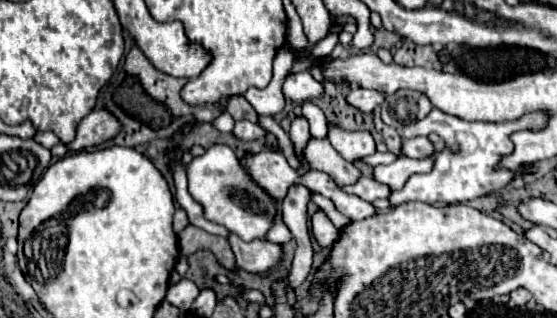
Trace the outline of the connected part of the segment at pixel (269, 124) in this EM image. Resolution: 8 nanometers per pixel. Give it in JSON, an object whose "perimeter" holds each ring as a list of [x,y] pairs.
{"perimeter":[[[260,116],[260,122],[258,122],[264,130],[268,130],[268,132],[272,132],[278,140],[280,140],[280,144],[282,144],[282,150],[284,150],[284,156],[286,156],[286,160],[288,160],[288,164],[292,166],[292,168],[298,168],[300,166],[300,160],[296,158],[296,154],[294,154],[294,148],[292,148],[292,142],[290,142],[290,138],[288,138],[288,134],[280,128],[280,124],[272,118],[272,116]]]}

